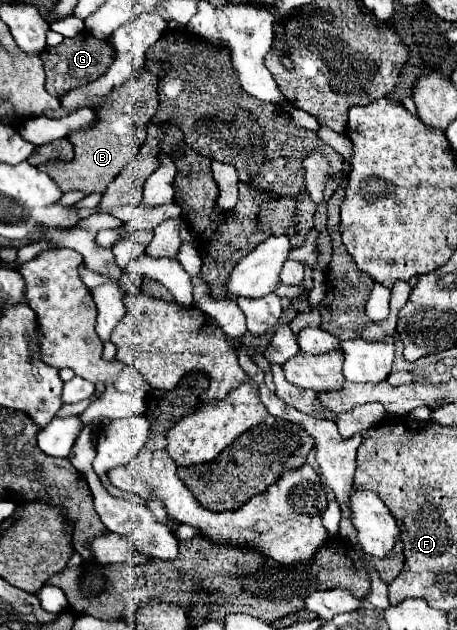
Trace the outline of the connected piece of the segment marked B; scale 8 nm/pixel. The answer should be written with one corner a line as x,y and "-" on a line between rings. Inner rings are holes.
143,68
139,74
135,74
125,86
119,86
105,104
101,106
89,106
97,110
97,126
89,126
89,130
77,130
69,134
69,142
73,144
75,158
69,162
63,160
51,160
41,164
39,168
47,172
63,192
69,190
83,190
87,194
91,192
105,192
109,182
115,180
115,176
135,160
143,140
145,140
145,128
153,120
157,112
157,74

